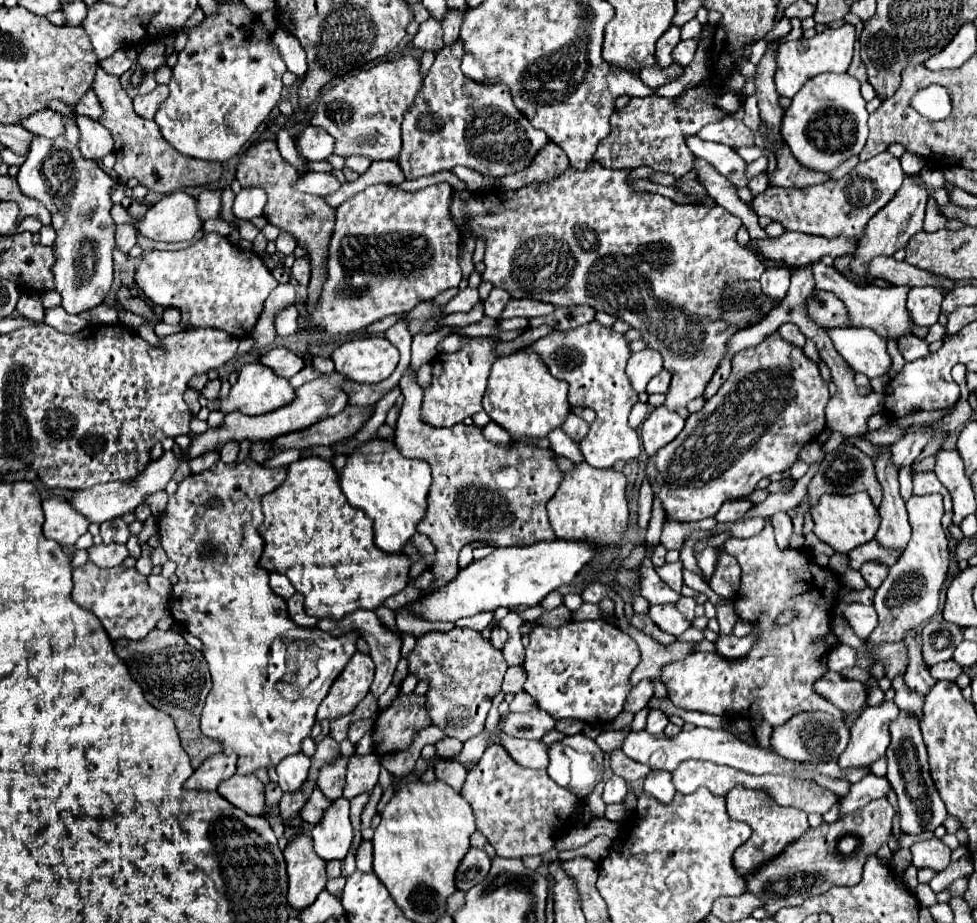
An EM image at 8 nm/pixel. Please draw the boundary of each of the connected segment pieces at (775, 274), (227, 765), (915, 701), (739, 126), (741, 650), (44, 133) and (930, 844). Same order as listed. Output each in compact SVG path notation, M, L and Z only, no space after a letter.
M769 267L759 279L763 293L767 293L771 299L781 301L789 289L789 275L791 271L787 267Z
M225 753L211 755L185 781L185 787L187 789L197 789L197 791L217 791L221 781L235 775L235 765L237 765L235 755L225 755Z
M897 675L892 680L892 687L895 687L895 703L901 711L915 715L917 719L923 719L923 705L925 705L925 697L921 693L913 693L907 685L905 685L904 677Z
M723 113L723 117L717 123L705 125L697 135L703 141L715 141L715 143L727 145L731 149L755 145L753 131L747 125L743 125L743 121L735 119L733 113Z
M719 635L719 639L715 641L715 649L719 655L729 657L729 659L737 659L743 657L751 645L755 641L755 635L747 635L747 637L735 637L735 635Z
M43 109L43 111L31 113L19 125L25 127L33 135L41 135L41 137L49 137L49 139L61 135L61 131L63 131L61 113L51 111L51 109Z
M937 837L923 839L911 845L913 865L915 867L931 867L935 871L943 871L949 865L951 849Z

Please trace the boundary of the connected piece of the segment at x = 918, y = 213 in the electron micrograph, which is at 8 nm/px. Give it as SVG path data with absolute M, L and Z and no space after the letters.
M907 175L899 193L895 193L895 197L879 213L875 213L875 217L871 217L871 223L867 223L865 235L855 253L853 273L865 275L865 261L871 261L871 257L877 257L877 255L893 255L897 249L905 247L915 233L921 231L927 197L929 197L927 191L917 181L913 181L911 175Z

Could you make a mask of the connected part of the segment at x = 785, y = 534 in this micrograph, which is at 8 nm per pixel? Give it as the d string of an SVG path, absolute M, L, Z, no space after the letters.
M779 511L775 515L771 515L771 523L775 527L775 537L777 537L777 545L779 547L789 547L789 537L793 533L793 523L791 517L785 511Z

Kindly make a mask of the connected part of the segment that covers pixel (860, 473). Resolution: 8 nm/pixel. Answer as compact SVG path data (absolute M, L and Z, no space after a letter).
M841 445L835 451L831 451L829 455L825 455L825 459L821 461L821 467L817 471L817 475L811 479L809 483L809 493L811 493L811 505L815 505L817 497L823 493L839 493L839 495L849 495L849 493L857 493L857 491L865 491L869 493L871 501L875 507L879 507L881 503L881 489L879 489L879 481L875 477L875 467L873 467L873 459L869 455L865 455L863 451L859 451L855 445Z

